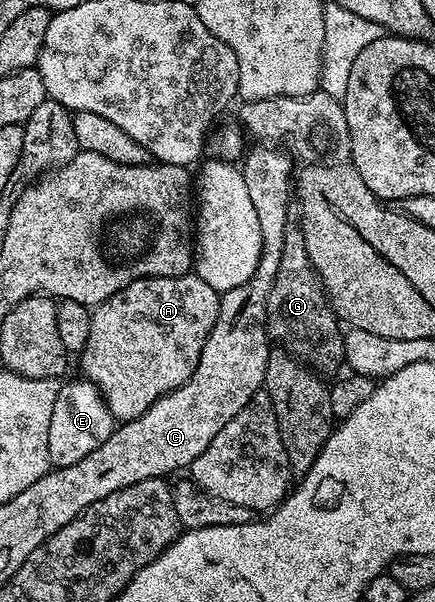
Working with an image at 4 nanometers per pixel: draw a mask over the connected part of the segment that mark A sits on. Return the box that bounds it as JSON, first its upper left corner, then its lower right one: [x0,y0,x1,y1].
[79,274,220,421]

